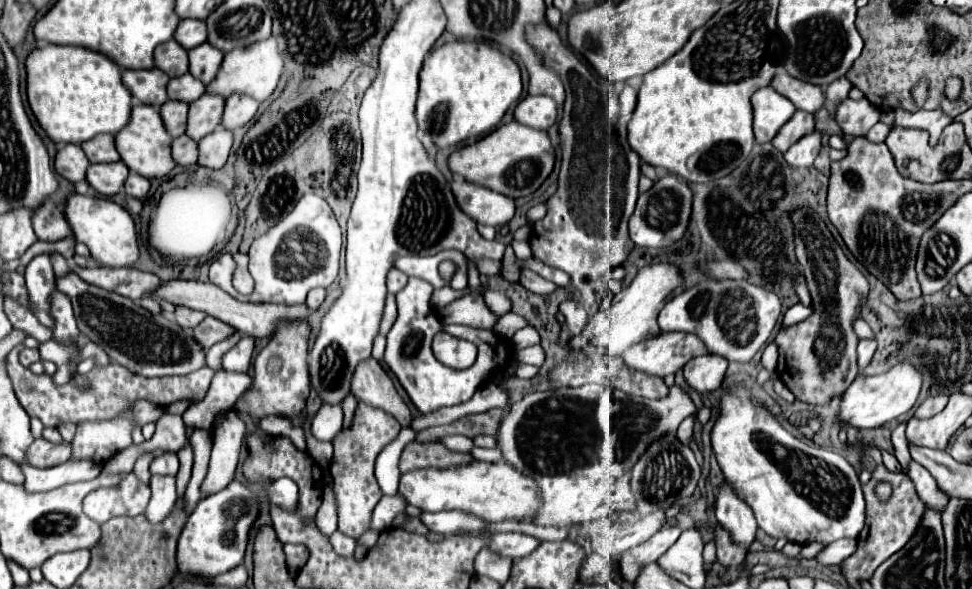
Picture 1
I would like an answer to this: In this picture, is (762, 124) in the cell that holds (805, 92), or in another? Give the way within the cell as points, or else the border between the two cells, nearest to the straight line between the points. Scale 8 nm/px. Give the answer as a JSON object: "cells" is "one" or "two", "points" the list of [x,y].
{"cells":"two","points":[[771,86],[776,92],[781,93],[789,101],[792,101],[792,104],[795,104],[798,110]]}

